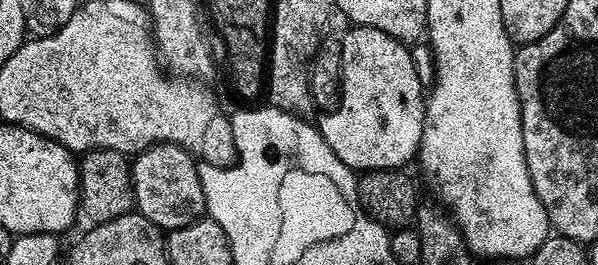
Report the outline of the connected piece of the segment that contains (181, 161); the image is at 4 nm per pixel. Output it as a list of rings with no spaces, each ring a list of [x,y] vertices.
[[[161,141],[131,158],[132,200],[135,208],[162,231],[181,229],[205,216],[204,192],[197,158],[182,148]]]

